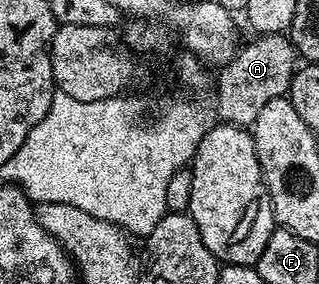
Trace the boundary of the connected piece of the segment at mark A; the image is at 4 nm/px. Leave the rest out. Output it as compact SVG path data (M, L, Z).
M285 34L258 35L251 43L243 42L232 57L232 61L228 61L226 66L217 72L218 92L214 95L214 107L219 115L217 118L223 123L232 123L235 127L253 128L260 109L264 109L268 101L283 98L289 92L290 82L296 70L294 59L296 60L294 44Z

